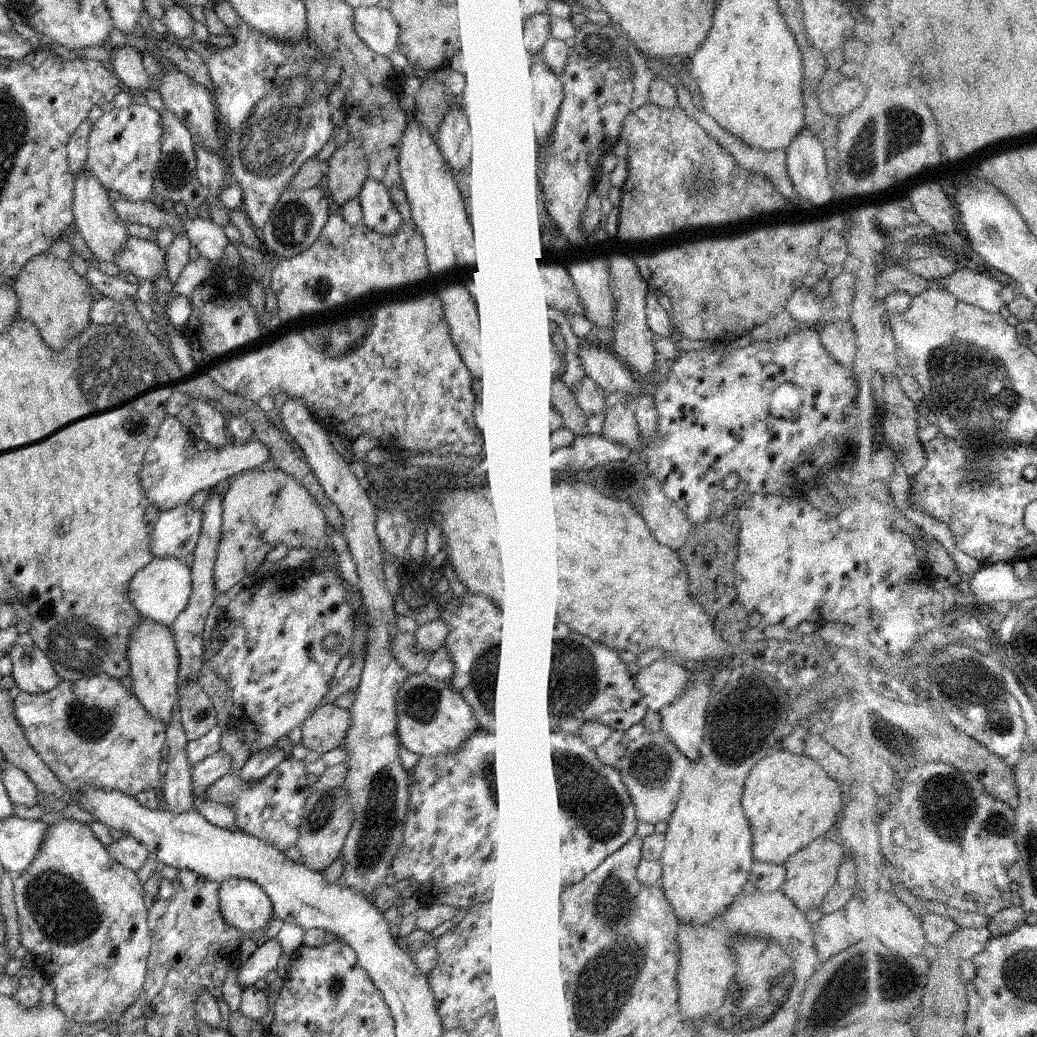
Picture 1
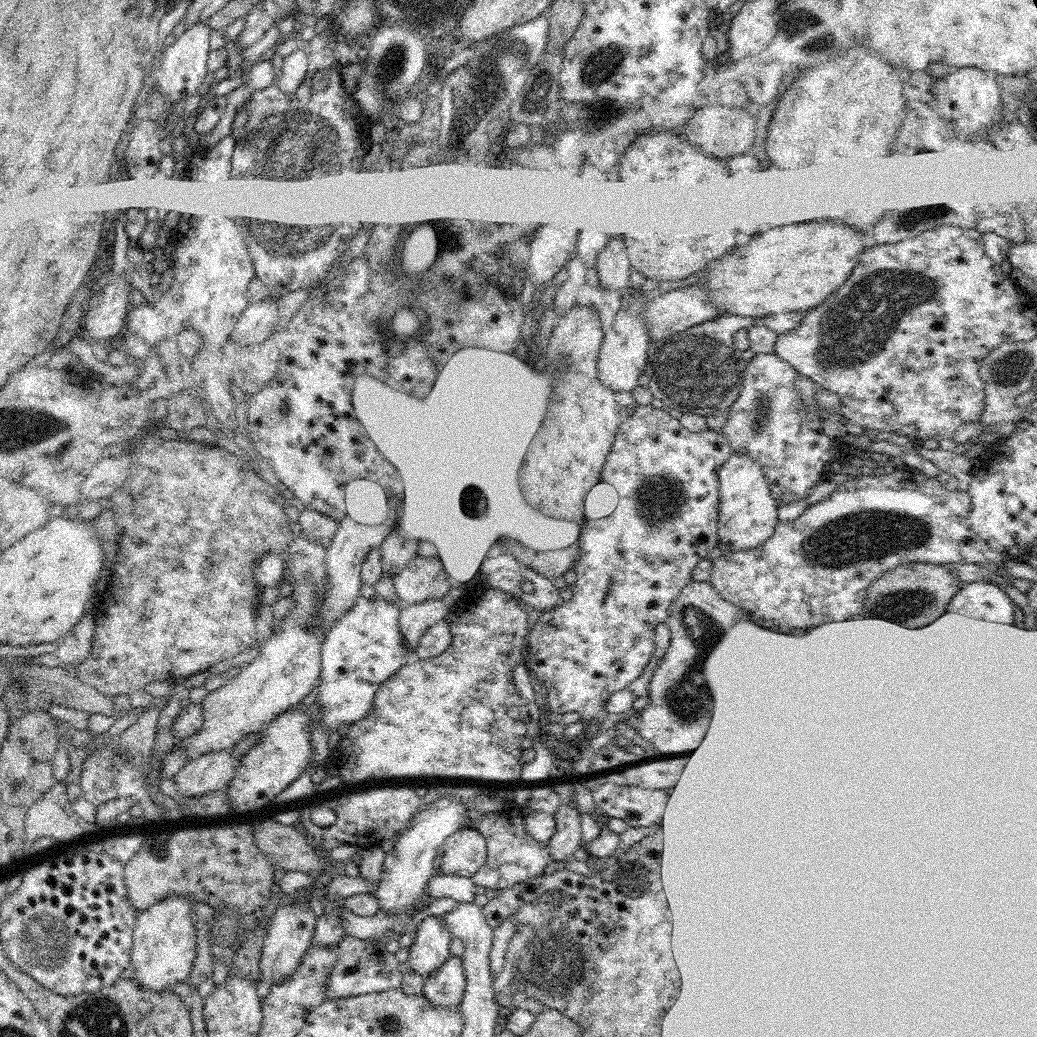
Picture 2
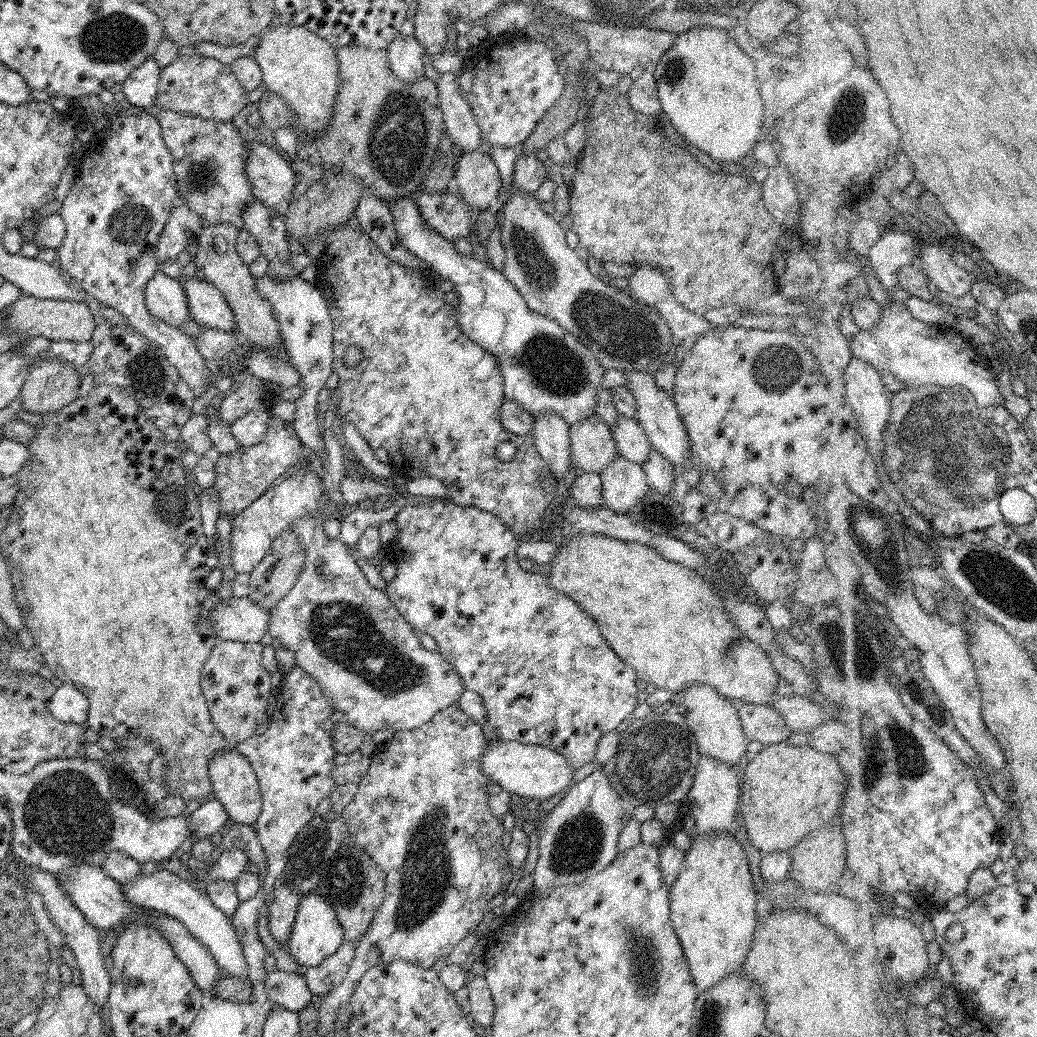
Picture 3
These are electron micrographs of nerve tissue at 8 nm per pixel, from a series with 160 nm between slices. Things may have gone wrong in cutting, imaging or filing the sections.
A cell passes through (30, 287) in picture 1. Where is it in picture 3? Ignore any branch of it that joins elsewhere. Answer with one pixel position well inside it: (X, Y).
(52, 384)

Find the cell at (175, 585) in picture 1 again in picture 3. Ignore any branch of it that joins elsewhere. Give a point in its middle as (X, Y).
(236, 620)

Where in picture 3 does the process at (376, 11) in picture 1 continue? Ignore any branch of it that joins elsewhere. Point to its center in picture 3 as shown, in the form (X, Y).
(406, 57)

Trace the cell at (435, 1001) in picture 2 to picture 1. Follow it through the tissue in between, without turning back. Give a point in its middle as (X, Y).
(95, 217)

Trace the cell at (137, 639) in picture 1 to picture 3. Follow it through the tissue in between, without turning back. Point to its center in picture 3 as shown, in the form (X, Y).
(233, 783)

